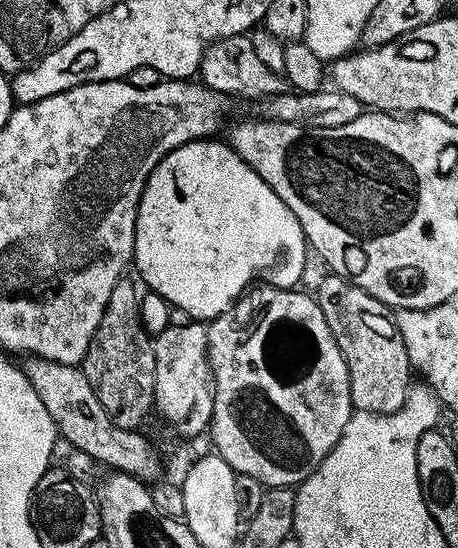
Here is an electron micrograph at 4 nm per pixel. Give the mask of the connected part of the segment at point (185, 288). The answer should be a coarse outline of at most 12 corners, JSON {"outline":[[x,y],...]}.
{"outline":[[227,142],[148,178],[135,270],[192,321],[228,299],[228,239],[304,279],[308,238]]}

